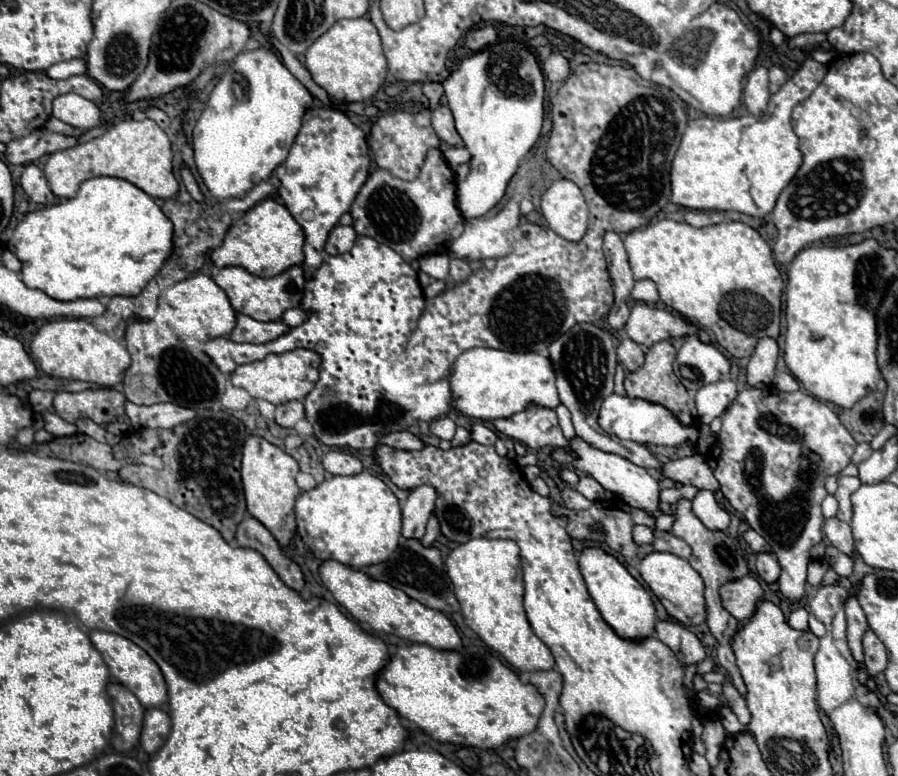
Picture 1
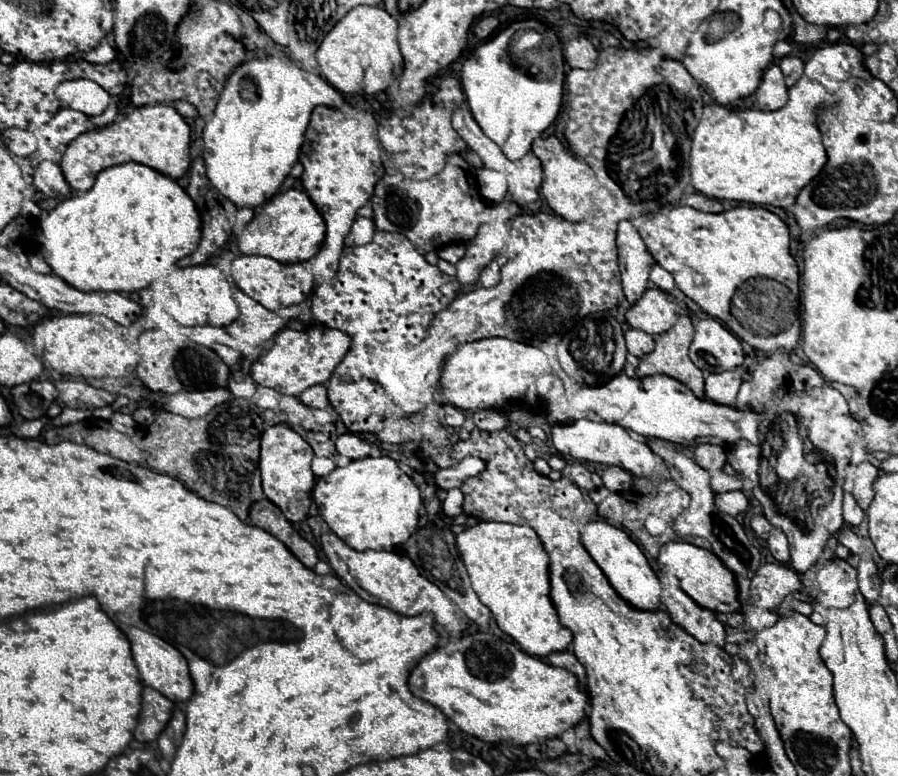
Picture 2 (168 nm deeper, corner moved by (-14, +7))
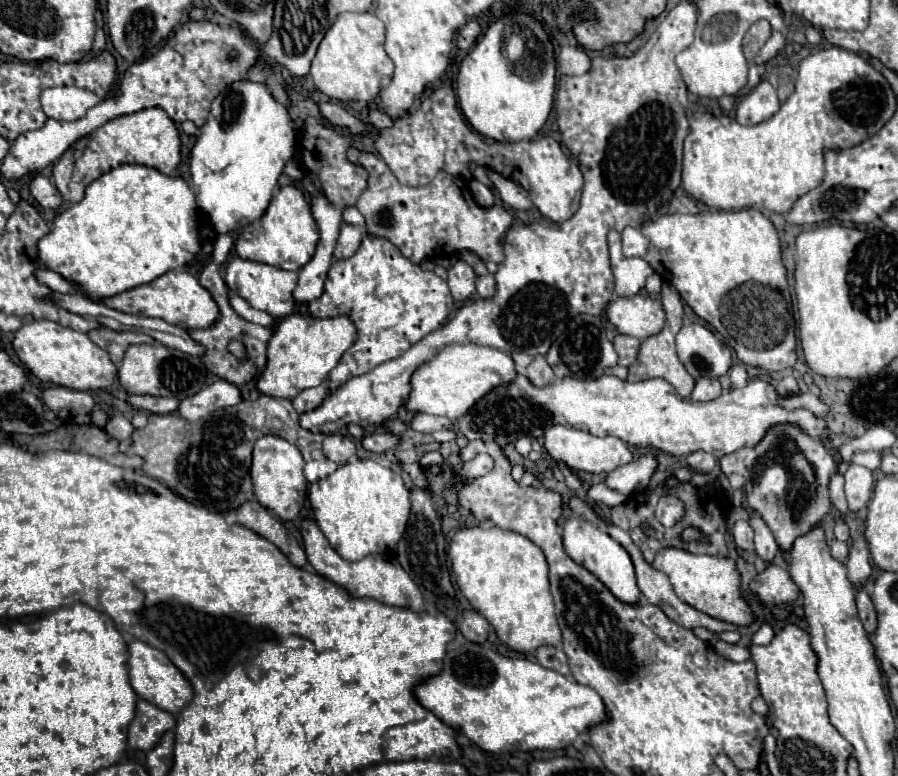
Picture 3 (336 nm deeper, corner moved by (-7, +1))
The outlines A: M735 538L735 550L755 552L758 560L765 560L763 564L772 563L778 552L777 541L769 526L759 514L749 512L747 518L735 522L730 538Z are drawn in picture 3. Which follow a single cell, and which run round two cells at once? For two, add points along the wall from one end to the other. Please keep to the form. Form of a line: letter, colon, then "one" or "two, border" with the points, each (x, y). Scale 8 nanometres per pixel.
A: two, border (747, 518), (747, 523), (753, 532), (754, 550)

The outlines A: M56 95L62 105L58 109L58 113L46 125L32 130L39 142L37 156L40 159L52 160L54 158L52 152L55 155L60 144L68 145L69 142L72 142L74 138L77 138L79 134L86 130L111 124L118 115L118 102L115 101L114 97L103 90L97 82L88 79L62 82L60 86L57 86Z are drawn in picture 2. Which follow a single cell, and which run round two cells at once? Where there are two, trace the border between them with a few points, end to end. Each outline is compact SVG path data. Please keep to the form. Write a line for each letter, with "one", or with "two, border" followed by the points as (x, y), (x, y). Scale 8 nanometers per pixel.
A: two, border (114, 100), (101, 114), (95, 117), (87, 117), (79, 111), (69, 107), (62, 107)

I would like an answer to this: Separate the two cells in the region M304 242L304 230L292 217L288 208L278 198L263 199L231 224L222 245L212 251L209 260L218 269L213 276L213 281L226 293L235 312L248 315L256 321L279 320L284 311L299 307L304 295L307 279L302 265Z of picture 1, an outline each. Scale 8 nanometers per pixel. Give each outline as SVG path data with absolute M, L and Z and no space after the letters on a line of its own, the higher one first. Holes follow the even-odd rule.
M266 198L241 214L229 227L220 247L212 251L210 261L215 268L238 266L257 277L275 277L289 267L304 262L304 230L278 198Z
M303 265L289 267L284 273L270 278L252 275L244 267L229 266L217 269L213 281L226 293L232 308L237 313L248 315L256 321L267 322L279 320L284 311L300 306L307 279Z

